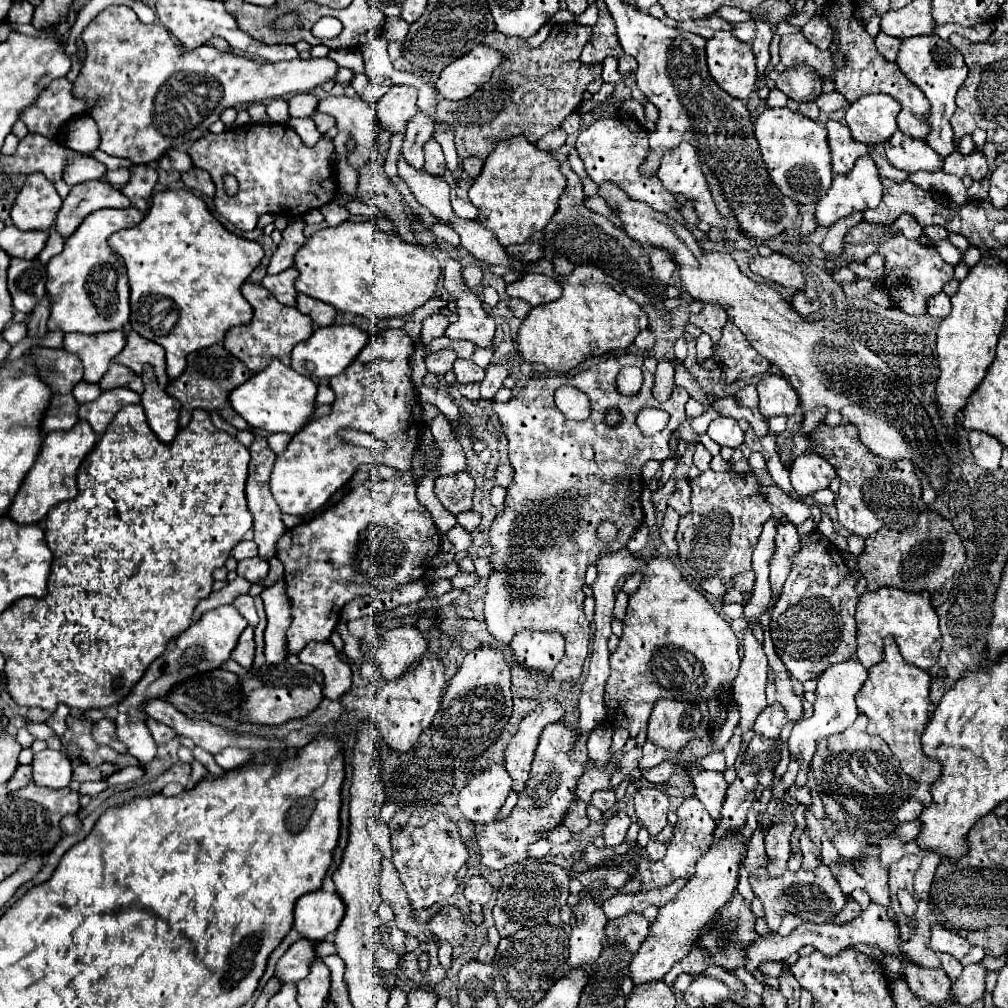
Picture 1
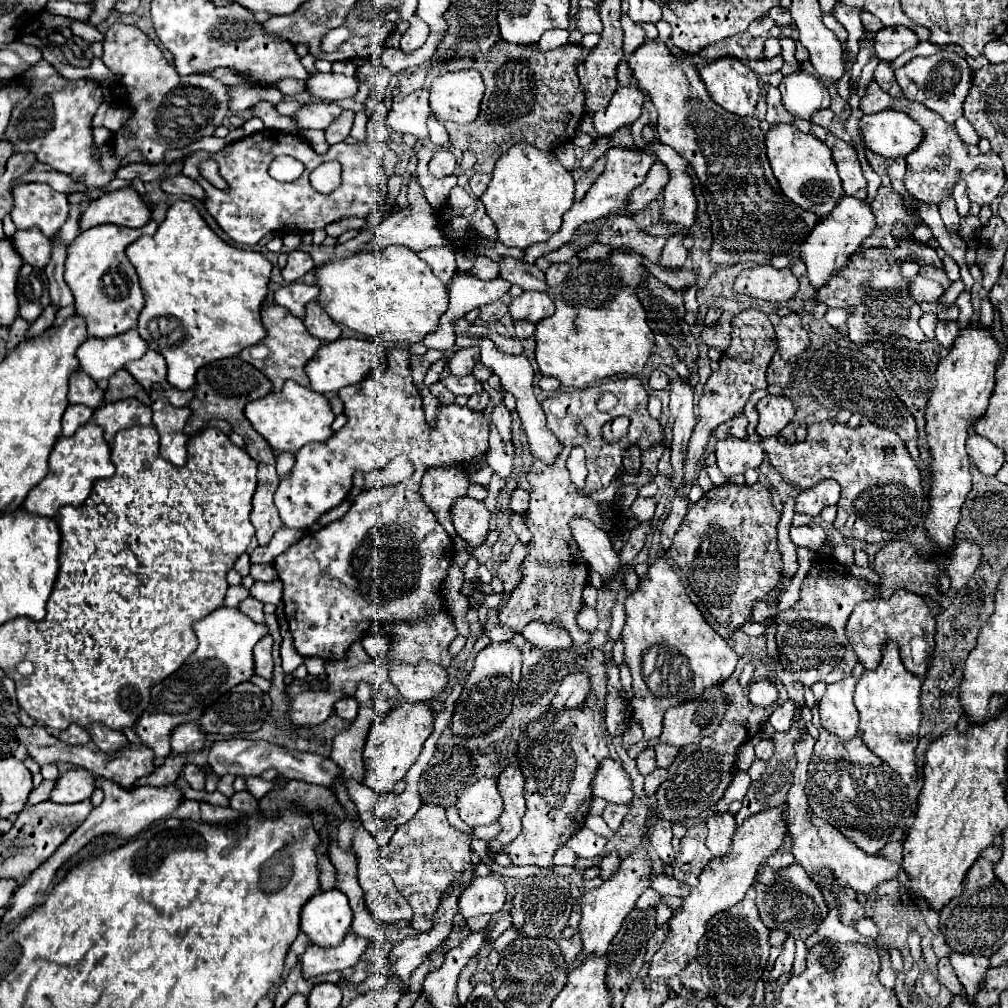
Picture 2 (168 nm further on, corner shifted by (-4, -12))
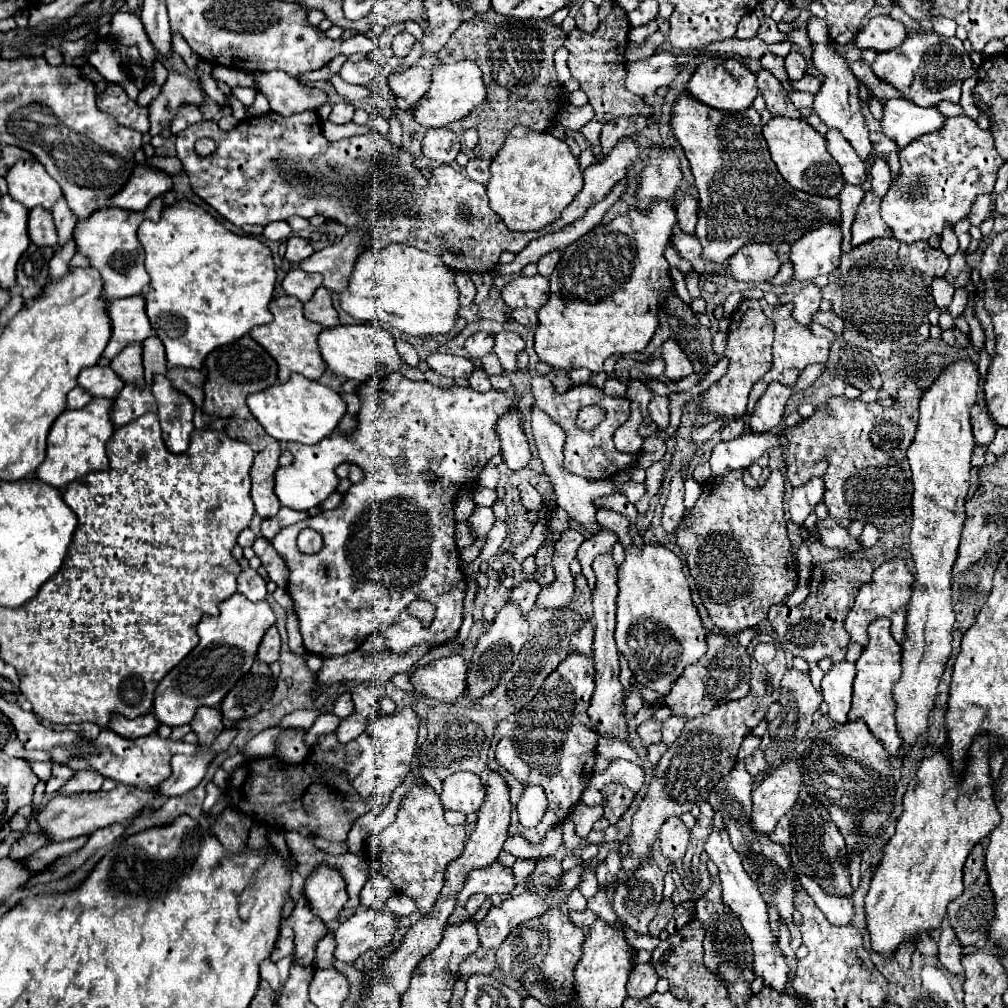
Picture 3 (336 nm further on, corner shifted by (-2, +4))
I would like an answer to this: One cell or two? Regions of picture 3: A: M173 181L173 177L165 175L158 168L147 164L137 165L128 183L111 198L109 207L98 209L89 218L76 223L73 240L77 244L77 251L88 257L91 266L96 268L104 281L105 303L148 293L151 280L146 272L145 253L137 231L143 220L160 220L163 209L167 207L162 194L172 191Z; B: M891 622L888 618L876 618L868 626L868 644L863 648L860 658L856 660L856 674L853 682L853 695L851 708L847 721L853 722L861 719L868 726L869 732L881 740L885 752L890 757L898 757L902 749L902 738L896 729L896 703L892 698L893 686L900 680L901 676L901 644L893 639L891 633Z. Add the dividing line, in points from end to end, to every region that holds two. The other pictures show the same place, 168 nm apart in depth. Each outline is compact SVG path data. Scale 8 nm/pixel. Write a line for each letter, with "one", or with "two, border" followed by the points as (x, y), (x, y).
A: two, border (161, 196), (155, 197), (141, 210), (129, 210), (110, 205)
B: one

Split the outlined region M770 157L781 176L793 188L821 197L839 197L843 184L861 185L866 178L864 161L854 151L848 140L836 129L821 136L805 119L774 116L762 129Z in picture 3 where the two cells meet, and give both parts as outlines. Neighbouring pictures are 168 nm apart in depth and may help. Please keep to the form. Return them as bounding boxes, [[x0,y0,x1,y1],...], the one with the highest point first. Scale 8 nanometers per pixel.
[[762,116,845,197],[825,129,866,185]]

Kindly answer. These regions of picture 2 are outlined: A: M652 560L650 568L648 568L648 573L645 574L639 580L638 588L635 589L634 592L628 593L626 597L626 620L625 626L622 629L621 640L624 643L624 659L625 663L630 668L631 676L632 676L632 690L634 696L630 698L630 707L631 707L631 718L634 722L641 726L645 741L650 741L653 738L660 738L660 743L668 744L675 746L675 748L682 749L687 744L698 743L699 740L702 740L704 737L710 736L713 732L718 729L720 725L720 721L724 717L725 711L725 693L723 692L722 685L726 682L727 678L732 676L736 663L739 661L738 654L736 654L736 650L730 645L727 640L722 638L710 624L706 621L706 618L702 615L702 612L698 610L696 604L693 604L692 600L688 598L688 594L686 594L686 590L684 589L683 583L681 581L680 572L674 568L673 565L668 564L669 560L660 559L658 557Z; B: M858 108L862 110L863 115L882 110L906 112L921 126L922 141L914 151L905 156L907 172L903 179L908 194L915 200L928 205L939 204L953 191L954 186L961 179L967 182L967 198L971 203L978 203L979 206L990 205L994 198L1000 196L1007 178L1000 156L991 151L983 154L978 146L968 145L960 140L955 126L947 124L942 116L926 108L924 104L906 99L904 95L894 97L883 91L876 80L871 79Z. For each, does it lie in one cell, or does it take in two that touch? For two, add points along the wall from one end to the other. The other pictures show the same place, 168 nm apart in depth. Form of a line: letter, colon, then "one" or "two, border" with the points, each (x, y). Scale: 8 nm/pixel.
A: two, border (721, 686), (713, 686), (693, 700), (670, 707), (663, 714), (659, 736)
B: one

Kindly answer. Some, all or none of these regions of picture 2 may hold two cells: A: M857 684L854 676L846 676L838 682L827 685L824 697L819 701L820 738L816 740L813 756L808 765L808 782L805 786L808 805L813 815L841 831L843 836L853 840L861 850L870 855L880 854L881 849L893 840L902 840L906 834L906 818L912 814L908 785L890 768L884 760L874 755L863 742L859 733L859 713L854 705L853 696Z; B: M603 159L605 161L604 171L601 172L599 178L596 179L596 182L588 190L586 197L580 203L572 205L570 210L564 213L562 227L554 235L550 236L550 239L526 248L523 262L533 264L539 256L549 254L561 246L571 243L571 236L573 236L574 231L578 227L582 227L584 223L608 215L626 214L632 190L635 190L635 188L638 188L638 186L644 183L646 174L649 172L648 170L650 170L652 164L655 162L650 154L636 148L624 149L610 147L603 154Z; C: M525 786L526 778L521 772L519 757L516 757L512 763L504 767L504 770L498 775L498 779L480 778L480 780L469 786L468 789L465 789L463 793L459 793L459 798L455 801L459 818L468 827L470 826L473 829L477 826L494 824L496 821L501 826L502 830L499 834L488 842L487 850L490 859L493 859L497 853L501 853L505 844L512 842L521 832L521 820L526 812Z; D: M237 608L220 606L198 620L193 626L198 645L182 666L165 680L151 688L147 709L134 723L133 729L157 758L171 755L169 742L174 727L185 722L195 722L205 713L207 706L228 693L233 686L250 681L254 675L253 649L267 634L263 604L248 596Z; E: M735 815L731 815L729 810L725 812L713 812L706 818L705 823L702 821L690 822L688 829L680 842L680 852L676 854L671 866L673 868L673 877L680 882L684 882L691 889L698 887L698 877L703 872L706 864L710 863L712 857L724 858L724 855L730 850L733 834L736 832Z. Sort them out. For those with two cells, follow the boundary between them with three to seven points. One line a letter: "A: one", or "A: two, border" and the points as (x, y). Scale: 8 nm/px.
A: two, border (822, 725), (827, 731), (843, 740), (847, 740), (858, 733)
B: one
C: two, border (498, 779), (497, 787), (502, 798), (502, 811), (497, 820)
D: two, border (236, 609), (242, 611), (254, 621), (264, 623)
E: two, border (705, 822), (707, 828), (705, 846), (713, 856)

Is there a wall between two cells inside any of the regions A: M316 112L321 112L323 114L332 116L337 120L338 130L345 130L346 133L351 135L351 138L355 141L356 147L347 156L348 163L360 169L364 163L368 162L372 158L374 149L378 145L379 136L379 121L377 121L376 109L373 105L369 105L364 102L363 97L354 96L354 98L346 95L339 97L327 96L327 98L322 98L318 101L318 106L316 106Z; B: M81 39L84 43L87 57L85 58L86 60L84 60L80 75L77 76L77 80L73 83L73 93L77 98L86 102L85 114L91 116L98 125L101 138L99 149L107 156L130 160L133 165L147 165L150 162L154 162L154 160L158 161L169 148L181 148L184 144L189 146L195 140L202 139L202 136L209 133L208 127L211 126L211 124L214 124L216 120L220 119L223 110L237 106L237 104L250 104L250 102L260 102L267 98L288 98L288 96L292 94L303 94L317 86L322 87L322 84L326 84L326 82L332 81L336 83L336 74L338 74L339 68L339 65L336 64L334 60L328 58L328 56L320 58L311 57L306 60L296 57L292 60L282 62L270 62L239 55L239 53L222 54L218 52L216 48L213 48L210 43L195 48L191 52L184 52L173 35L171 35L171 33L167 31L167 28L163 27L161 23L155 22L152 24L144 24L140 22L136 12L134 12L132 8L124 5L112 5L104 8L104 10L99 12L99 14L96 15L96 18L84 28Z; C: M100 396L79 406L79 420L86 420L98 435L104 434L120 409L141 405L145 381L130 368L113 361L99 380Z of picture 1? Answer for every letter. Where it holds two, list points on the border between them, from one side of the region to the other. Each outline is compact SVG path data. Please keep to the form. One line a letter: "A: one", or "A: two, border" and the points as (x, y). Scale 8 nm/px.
A: one
B: one
C: two, border (102, 391), (113, 387), (129, 387), (140, 395)

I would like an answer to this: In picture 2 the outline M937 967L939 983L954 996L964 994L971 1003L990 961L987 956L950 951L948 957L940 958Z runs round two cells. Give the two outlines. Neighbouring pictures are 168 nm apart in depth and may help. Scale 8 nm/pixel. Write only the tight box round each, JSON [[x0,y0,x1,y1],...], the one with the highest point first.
[[947,951,990,1003],[937,956,963,996]]

